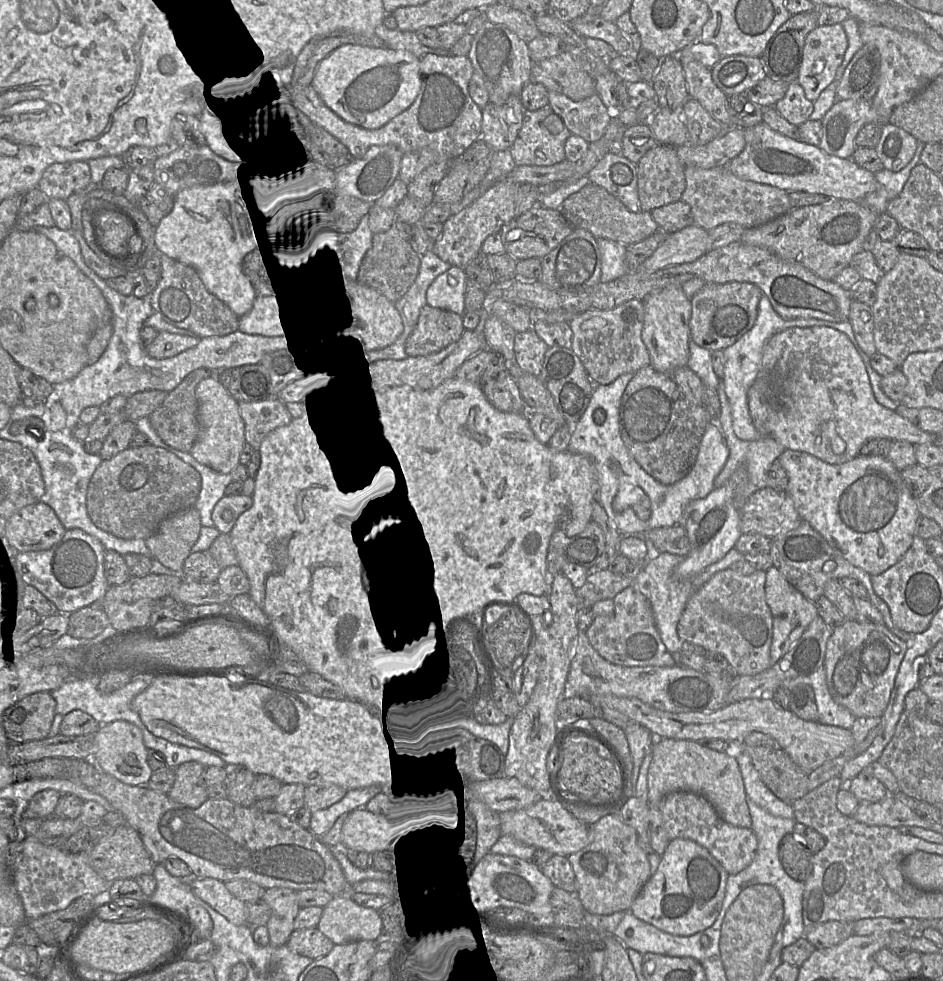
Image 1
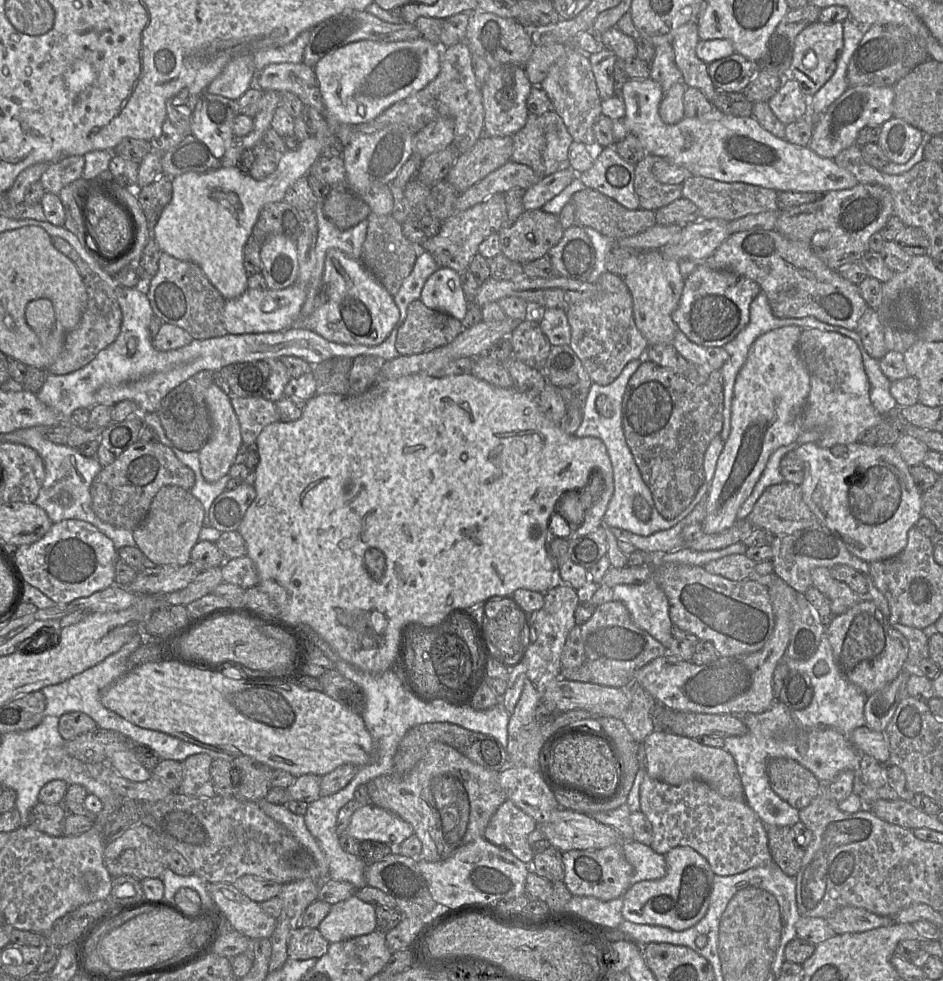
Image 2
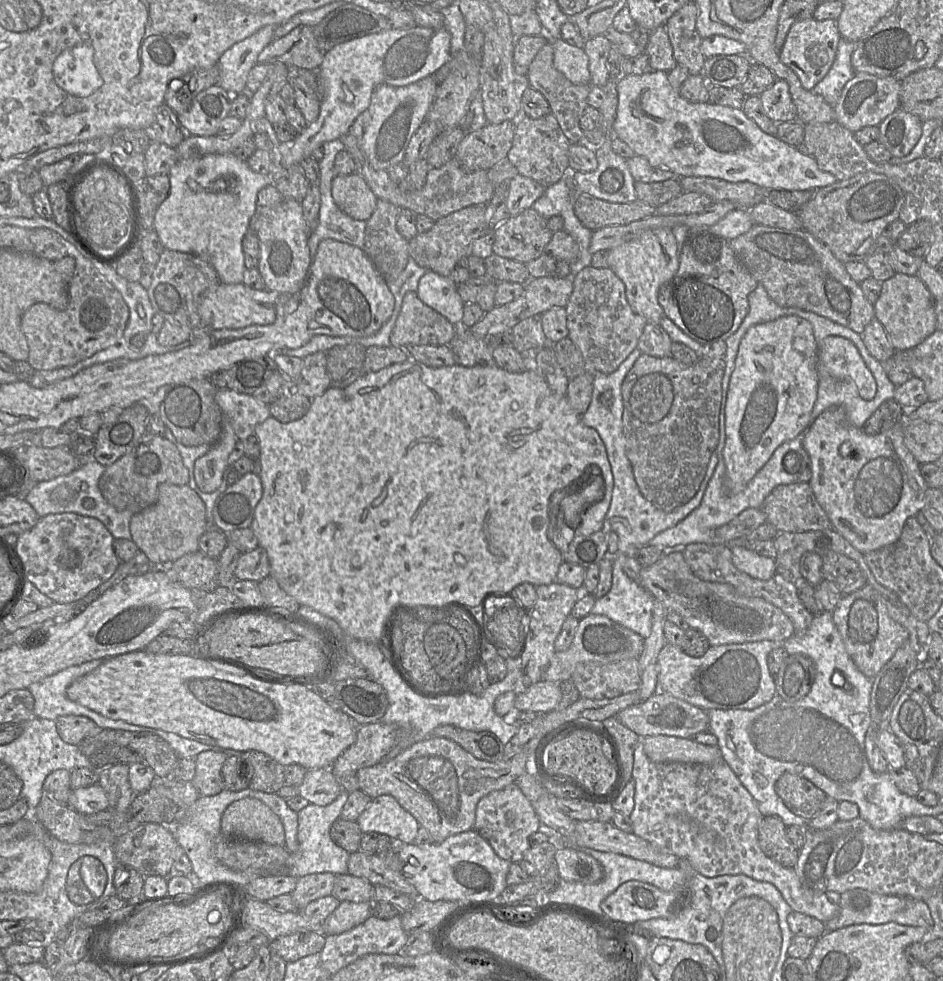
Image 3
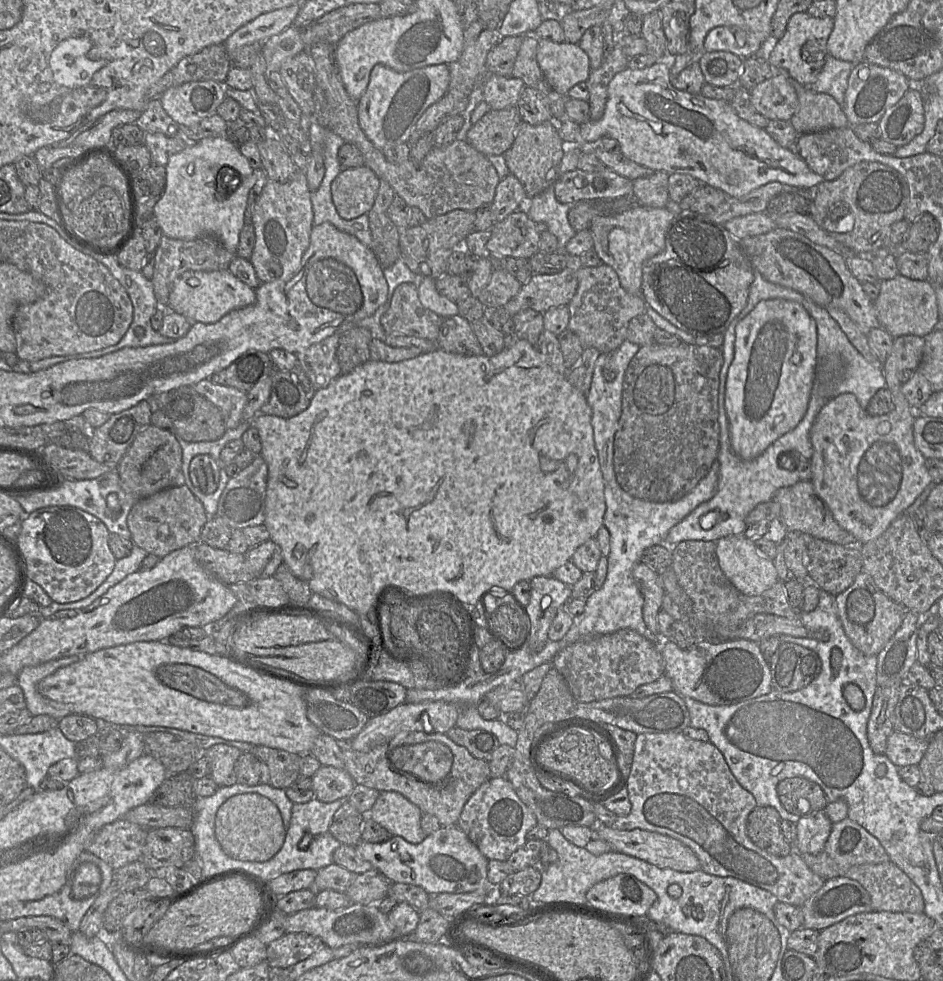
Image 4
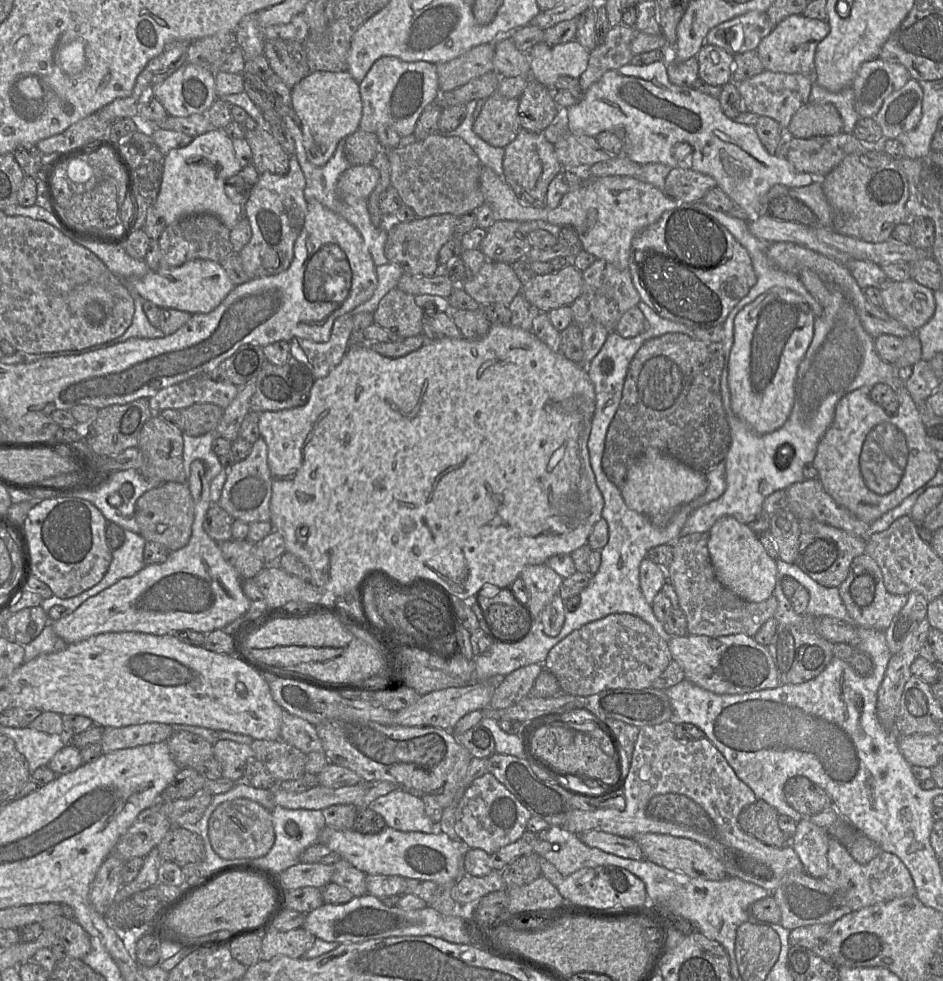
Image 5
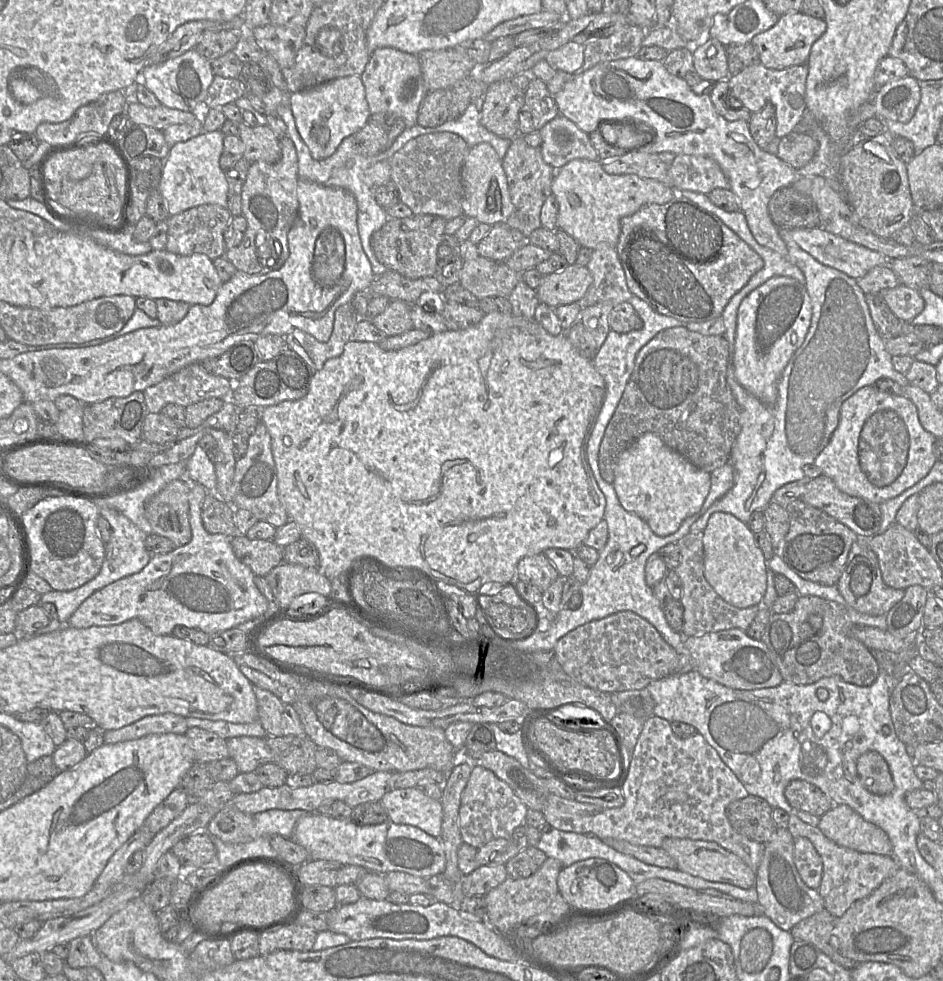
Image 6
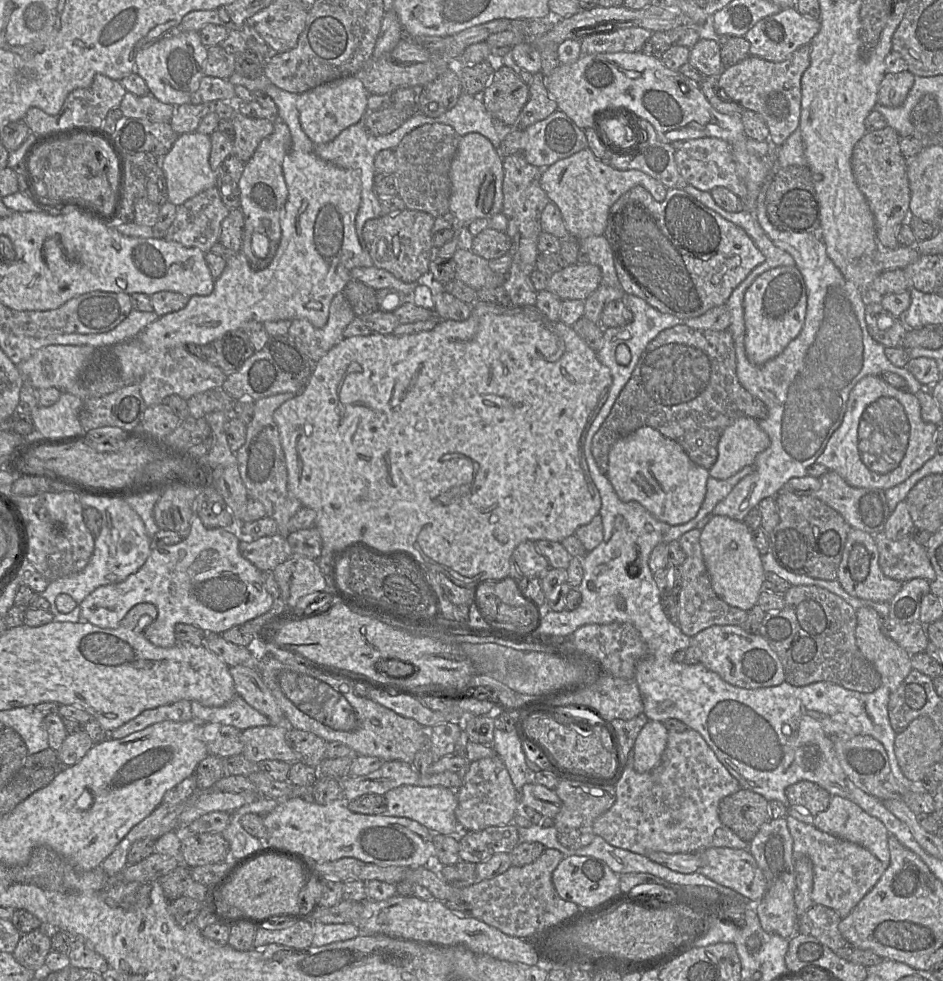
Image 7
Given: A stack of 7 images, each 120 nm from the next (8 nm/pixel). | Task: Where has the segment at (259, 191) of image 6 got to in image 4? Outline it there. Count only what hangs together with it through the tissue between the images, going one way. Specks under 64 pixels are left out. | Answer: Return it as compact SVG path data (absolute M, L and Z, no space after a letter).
M304 170L285 182L268 179L253 211L255 246L250 262L262 283L290 277L298 269L313 228L311 191Z

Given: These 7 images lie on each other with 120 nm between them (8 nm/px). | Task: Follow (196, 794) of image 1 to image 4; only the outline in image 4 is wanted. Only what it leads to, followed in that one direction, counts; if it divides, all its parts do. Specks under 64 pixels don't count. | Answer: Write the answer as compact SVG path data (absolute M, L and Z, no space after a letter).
M217 744L203 753L208 759L209 777L218 787L231 786L237 782L234 766L242 754L239 749L225 744Z

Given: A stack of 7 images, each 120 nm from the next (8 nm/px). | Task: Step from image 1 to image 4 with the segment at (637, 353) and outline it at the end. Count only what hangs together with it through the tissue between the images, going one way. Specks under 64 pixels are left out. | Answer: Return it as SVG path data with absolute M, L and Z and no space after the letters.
M608 265L579 268L578 287L567 305L569 310L568 329L575 333L585 348L595 348L600 353L616 350L625 340L629 322L646 313L646 302L642 295L628 293L620 284L616 272Z

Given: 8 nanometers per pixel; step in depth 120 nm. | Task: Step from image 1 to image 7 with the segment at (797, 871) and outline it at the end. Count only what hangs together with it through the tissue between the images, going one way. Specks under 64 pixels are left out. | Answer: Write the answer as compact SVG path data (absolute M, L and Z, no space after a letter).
M742 787L720 801L718 815L725 826L746 842L750 842L760 828L772 819L769 801Z

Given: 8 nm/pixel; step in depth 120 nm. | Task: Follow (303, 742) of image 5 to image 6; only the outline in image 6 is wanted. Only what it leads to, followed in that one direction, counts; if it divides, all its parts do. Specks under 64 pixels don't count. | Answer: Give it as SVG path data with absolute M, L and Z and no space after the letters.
M253 686L257 701L258 721L267 736L306 737L300 719L291 705L285 704L271 692Z

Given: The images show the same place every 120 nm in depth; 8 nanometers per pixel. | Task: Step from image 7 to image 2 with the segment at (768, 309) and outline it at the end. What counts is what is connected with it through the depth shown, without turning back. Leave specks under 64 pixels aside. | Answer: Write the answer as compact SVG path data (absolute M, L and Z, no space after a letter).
M791 325L761 335L751 345L746 362L737 374L731 406L731 430L717 461L708 493L706 515L701 522L702 530L706 534L720 533L736 522L740 506L751 494L770 456L778 448L797 441L802 412L810 392L810 376L798 354L802 331L802 328Z

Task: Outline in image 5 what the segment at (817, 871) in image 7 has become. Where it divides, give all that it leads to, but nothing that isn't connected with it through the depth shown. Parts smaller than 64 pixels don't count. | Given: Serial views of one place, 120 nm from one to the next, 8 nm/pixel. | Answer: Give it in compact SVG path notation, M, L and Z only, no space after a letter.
M830 836L827 853L828 868L824 880L844 897L851 911L916 894L913 879L902 861L889 852L882 851L866 864L860 864L847 849Z

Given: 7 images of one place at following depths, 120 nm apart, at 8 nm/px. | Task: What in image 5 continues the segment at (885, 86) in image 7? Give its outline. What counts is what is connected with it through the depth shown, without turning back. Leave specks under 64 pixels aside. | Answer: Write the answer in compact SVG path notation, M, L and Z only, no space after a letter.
M912 78L885 99L874 117L884 139L896 139L900 134L916 128L922 115L922 99L920 83Z

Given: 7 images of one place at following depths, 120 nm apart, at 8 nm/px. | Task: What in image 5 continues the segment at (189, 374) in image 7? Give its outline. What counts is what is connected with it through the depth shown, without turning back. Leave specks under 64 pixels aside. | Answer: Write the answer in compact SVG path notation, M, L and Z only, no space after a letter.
M201 374L159 390L149 398L154 414L165 409L182 410L193 404L212 403L225 409L238 394L238 387L214 381L208 374Z

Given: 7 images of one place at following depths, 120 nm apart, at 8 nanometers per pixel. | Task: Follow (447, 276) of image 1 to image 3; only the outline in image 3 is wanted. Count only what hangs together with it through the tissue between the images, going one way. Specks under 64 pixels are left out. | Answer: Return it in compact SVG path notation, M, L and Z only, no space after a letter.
M427 271L419 280L416 294L427 306L455 326L461 324L464 303L450 277Z

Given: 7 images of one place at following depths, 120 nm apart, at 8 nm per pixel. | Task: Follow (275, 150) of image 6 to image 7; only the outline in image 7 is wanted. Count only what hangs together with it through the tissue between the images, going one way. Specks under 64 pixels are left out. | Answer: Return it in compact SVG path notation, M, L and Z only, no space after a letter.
M237 111L231 122L235 129L233 154L243 163L247 163L260 142L273 132L274 120L249 118Z

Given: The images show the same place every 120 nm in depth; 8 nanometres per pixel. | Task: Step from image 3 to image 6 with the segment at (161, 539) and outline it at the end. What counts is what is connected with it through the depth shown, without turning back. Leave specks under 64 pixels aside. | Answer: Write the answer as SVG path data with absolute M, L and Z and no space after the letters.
M188 478L170 482L145 502L144 515L152 534L170 539L176 547L188 544L192 532L189 523Z

